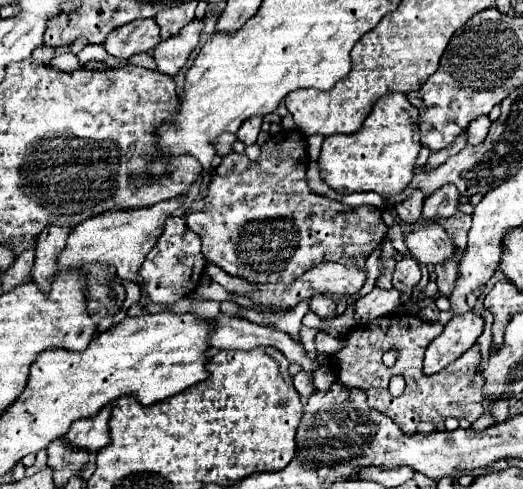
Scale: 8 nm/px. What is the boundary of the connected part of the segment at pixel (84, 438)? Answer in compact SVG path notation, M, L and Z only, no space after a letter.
M111 404L101 408L101 412L93 418L73 422L69 432L63 436L65 446L81 448L87 452L99 452L103 446L107 446L111 442L109 426L107 426L109 414L111 414Z

